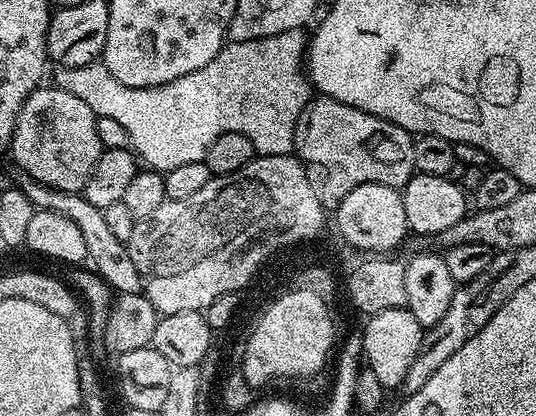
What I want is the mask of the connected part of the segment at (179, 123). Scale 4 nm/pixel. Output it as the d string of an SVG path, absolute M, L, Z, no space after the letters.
M301 29L287 30L265 38L225 41L224 47L214 56L214 60L210 60L210 64L161 86L130 87L121 84L119 80L114 80L114 76L110 76L100 60L80 68L61 66L55 71L54 82L66 92L78 96L78 100L90 104L97 118L110 116L110 120L122 124L122 128L126 128L126 136L130 136L130 147L137 159L153 170L167 172L181 164L203 162L206 148L210 148L210 144L214 144L214 140L226 132L238 132L249 138L257 155L289 154L295 147L298 116L312 96L312 88L304 71L308 40L303 34Z

